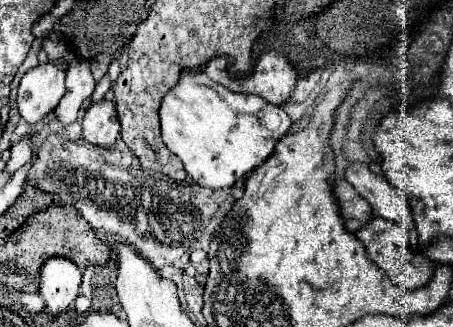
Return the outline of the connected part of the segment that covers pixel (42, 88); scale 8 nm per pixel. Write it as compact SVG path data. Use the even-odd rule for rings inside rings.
M66 46L62 58L38 64L22 76L18 86L18 112L28 124L38 124L58 106L60 98L66 94L66 70L76 58L76 52Z

